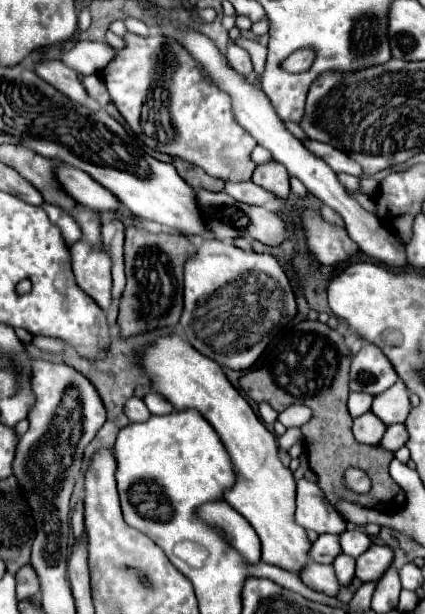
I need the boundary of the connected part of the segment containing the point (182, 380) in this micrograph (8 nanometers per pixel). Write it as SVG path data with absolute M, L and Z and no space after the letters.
M179 333L165 335L151 343L141 357L141 365L145 369L145 375L151 379L153 389L167 401L171 401L175 411L197 409L217 429L223 445L231 455L237 475L237 483L227 491L225 501L233 509L237 509L251 523L251 527L255 527L261 539L261 561L277 565L291 573L303 571L309 563L311 541L307 539L307 531L293 519L293 471L283 467L275 435L257 419L251 405L229 383L229 379L221 371L221 365L201 355L191 343L179 337Z

